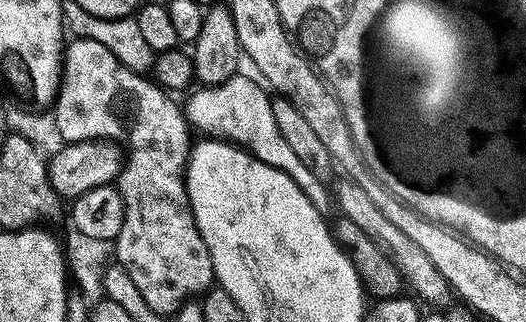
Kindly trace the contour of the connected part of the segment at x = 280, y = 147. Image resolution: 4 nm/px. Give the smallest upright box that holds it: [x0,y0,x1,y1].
[186,73,334,217]

